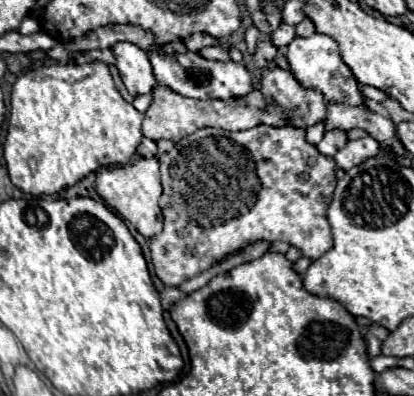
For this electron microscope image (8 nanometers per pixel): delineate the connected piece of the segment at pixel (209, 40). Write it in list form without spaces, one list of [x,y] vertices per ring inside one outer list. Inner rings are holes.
[[[197,33],[197,35],[191,35],[183,41],[183,45],[189,49],[189,51],[201,51],[203,47],[209,47],[209,45],[217,45],[217,39],[213,39],[211,35],[203,35],[203,33]]]

